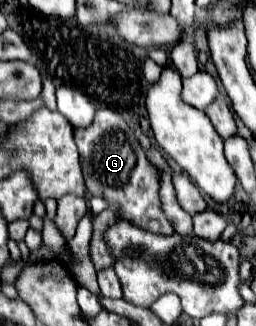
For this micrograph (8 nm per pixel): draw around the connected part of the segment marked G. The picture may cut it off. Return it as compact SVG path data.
M98 110L94 124L90 128L76 128L74 138L80 150L80 162L88 192L108 202L108 208L92 218L94 230L90 238L90 260L96 272L114 266L114 256L110 254L110 248L106 244L106 230L120 220L152 234L172 236L174 228L166 220L158 204L158 174L146 160L144 148L140 146L132 128L114 112Z

